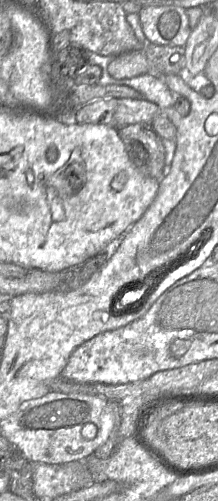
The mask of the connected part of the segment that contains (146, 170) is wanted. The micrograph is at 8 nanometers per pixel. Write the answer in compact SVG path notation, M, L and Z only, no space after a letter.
M131 124L118 130L132 164L144 175L160 180L165 175L162 138L150 125Z

